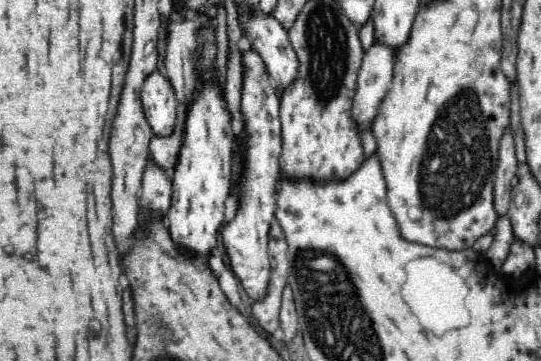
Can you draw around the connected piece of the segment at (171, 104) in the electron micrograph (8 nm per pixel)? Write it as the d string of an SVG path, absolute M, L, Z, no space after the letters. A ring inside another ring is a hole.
M158 70L144 81L141 103L152 134L169 137L177 125L177 98L171 82Z

